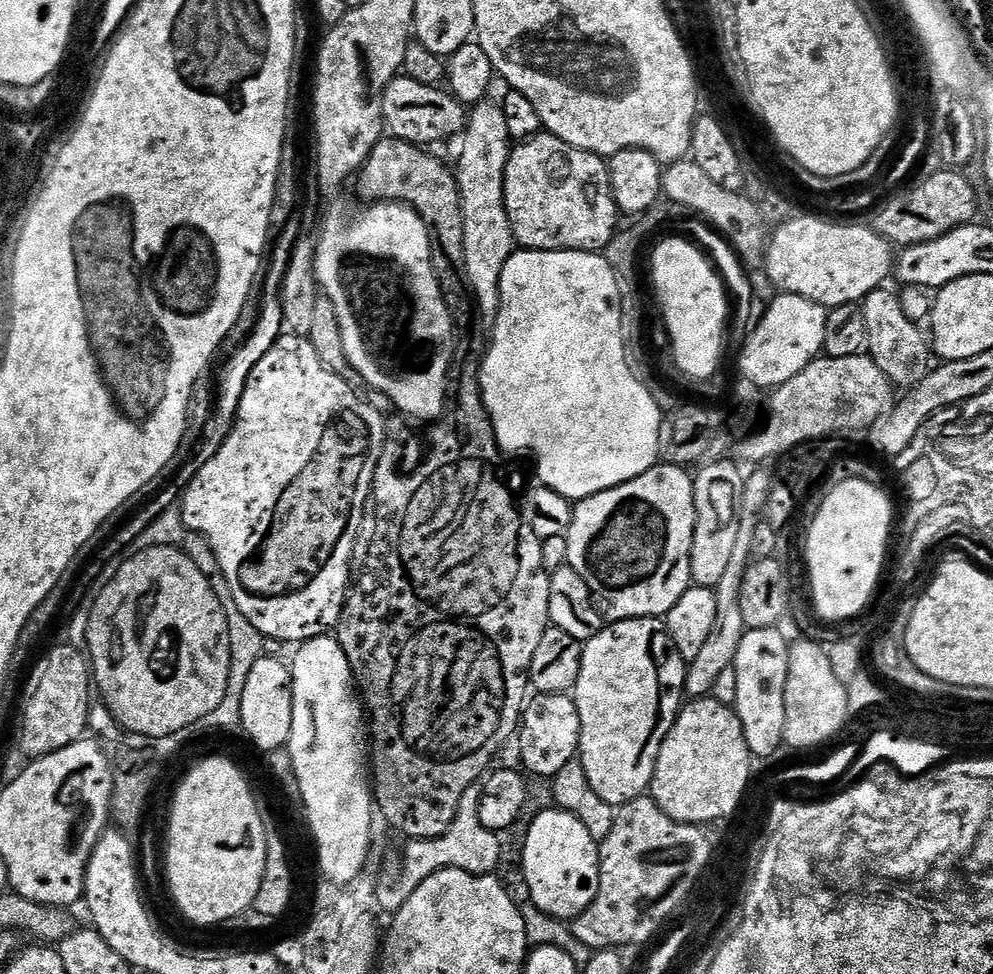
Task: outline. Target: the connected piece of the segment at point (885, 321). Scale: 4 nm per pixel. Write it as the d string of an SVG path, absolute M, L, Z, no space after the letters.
M884 286L876 288L862 301L868 339L866 352L882 370L882 374L888 376L892 385L913 386L920 383L921 376L930 371L930 340L917 321L906 318L899 295L895 291L887 292L886 289Z

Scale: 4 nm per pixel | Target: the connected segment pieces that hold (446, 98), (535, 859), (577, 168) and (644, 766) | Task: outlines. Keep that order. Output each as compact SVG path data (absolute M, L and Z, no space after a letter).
M398 75L386 86L382 98L382 110L387 131L397 140L411 144L432 146L439 140L448 140L451 136L459 137L466 123L466 108L455 96L439 87L422 86L414 78Z
M553 806L534 818L533 824L529 826L528 836L522 841L522 847L524 847L522 884L528 889L528 900L534 906L538 906L538 910L565 922L571 922L581 916L594 902L600 885L600 846L594 838L590 838L586 826L582 826L582 822L574 818L574 814Z
M541 134L517 143L506 162L504 201L514 238L521 249L534 252L603 253L618 231L618 209L612 197L610 174L605 157L583 152L562 142L557 136Z
M645 618L642 620L618 620L609 623L594 638L590 638L584 644L584 653L582 654L582 670L578 674L578 682L574 689L574 699L576 701L576 709L578 710L578 718L580 719L580 750L578 758L582 762L582 766L586 770L586 778L590 778L590 786L594 786L594 791L602 797L606 803L613 806L628 804L632 800L636 800L639 796L645 795L652 787L652 779L654 778L654 770L658 762L658 750L662 750L662 742L668 737L669 730L674 726L676 721L676 713L681 707L681 693L664 692L664 688L668 688L672 684L672 679L683 673L686 668L686 661L680 657L678 650L674 646L674 642L668 633L667 623L660 618Z

